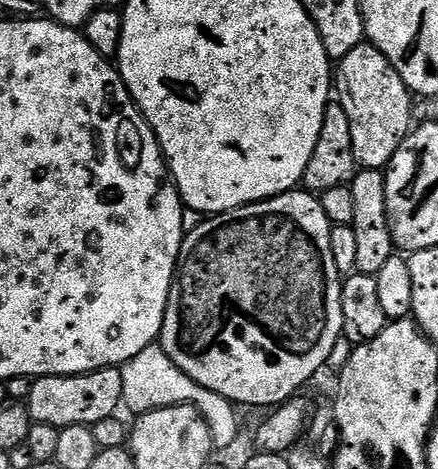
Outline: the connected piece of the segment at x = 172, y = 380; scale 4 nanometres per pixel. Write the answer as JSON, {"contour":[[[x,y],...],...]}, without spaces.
{"contour":[[[155,345],[136,353],[121,368],[124,389],[122,390],[122,407],[131,411],[131,416],[137,417],[155,411],[161,407],[175,407],[185,403],[193,403],[198,412],[204,417],[204,421],[210,430],[210,442],[215,448],[230,447],[238,439],[238,415],[235,404],[204,389],[188,373],[184,373],[168,357],[168,353],[160,345]]]}

